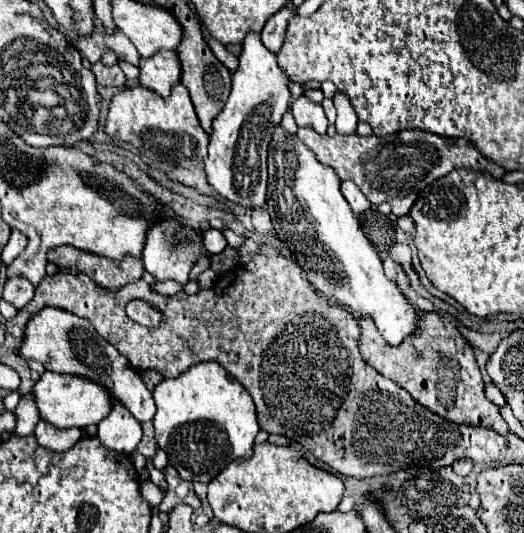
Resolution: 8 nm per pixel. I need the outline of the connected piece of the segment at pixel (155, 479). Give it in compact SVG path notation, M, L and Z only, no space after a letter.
M148 457L146 460L146 467L148 469L150 480L157 486L160 487L162 491L166 491L168 488L168 484L165 480L164 475L156 469L152 463L152 458Z

